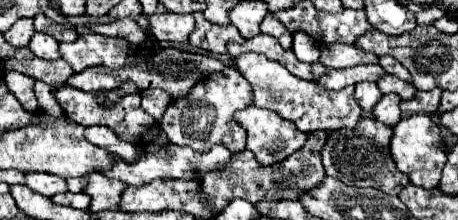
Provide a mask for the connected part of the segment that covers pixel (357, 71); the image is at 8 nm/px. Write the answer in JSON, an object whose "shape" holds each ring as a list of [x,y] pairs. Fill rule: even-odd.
{"shape":[[[356,65],[350,69],[332,69],[328,75],[316,81],[326,89],[344,89],[362,81],[378,81],[380,75],[386,75],[386,71],[380,65]]]}

